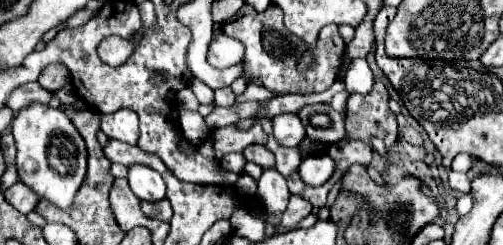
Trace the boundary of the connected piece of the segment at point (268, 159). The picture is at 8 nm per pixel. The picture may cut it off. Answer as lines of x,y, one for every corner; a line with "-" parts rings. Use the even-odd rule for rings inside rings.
251,144
251,146
247,146
247,148
243,150
243,156
245,156
245,160
255,162
257,166
263,166
263,168
275,166
275,156
273,156
265,146
261,146
261,144

